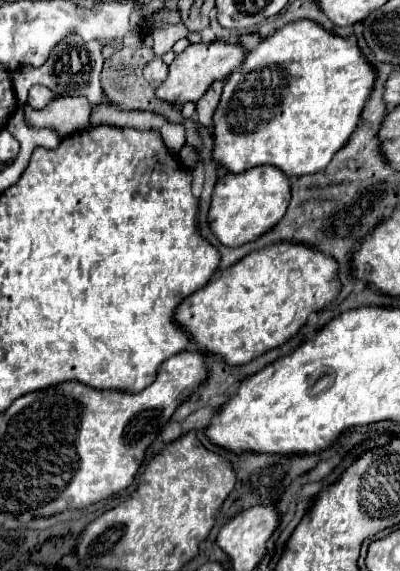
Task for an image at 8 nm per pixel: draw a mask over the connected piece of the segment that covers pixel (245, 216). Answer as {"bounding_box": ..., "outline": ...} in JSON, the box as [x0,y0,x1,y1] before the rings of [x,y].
{"bounding_box":[208,165,290,247],"outline":[[[262,165],[248,169],[240,175],[226,173],[214,187],[212,203],[208,211],[208,223],[218,241],[226,247],[238,247],[256,241],[260,235],[270,231],[286,213],[290,203],[288,177],[276,167]]]}

